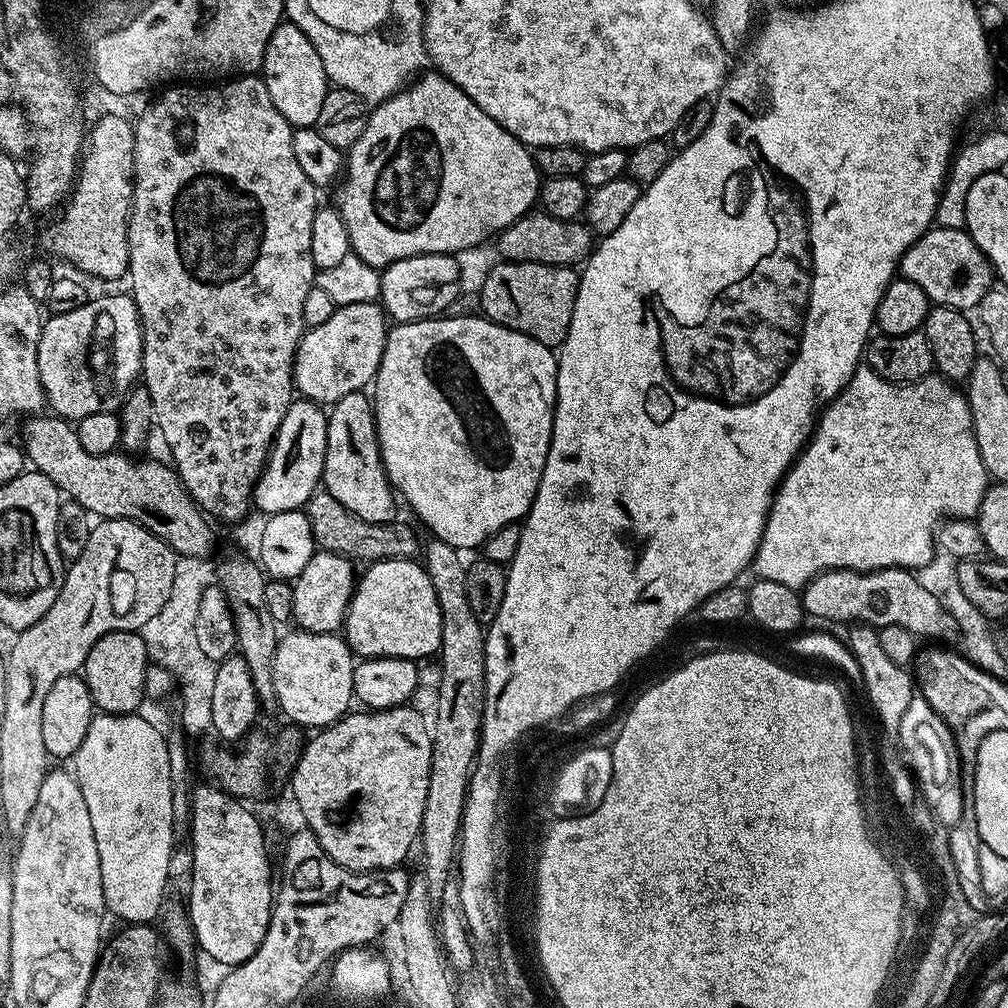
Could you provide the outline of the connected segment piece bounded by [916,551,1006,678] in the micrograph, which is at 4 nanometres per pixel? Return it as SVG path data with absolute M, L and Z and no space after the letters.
M939 551L933 555L931 562L926 567L917 569L916 575L920 584L938 598L941 606L951 615L957 633L960 632L962 636L962 647L960 648L963 656L987 673L995 677L1003 677L1006 664L1001 652L996 650L996 644L990 636L988 618L970 602L966 594L962 593L962 586L958 581L958 564L959 561L952 555Z

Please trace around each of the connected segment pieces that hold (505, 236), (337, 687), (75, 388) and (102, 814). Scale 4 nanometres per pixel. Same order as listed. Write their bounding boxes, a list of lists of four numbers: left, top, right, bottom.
[[498,210,594,266],[275,632,354,730],[38,294,143,422],[74,714,174,925]]

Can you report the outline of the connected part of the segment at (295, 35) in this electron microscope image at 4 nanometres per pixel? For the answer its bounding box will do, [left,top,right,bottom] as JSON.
[262,22,330,129]

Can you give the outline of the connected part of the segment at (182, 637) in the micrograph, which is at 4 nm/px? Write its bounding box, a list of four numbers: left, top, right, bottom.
[141,556,217,735]

